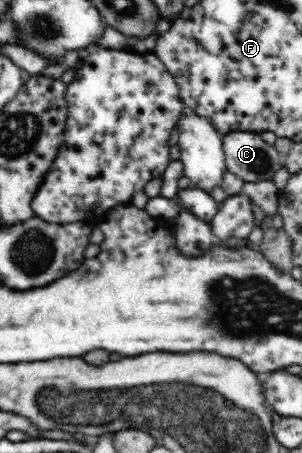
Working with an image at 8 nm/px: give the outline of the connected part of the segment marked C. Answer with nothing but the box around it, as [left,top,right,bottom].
[222,130,284,182]

